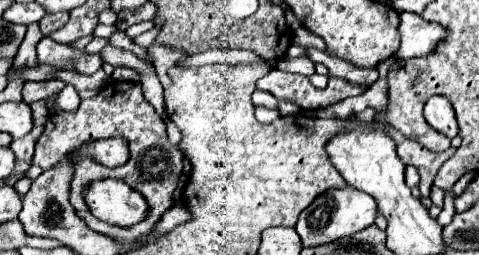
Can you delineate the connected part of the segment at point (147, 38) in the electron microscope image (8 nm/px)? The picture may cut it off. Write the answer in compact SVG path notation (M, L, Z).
M154 26L152 29L135 37L133 40L135 43L143 45L143 47L147 49L155 40L158 32L160 32L160 28L158 28L158 26Z

